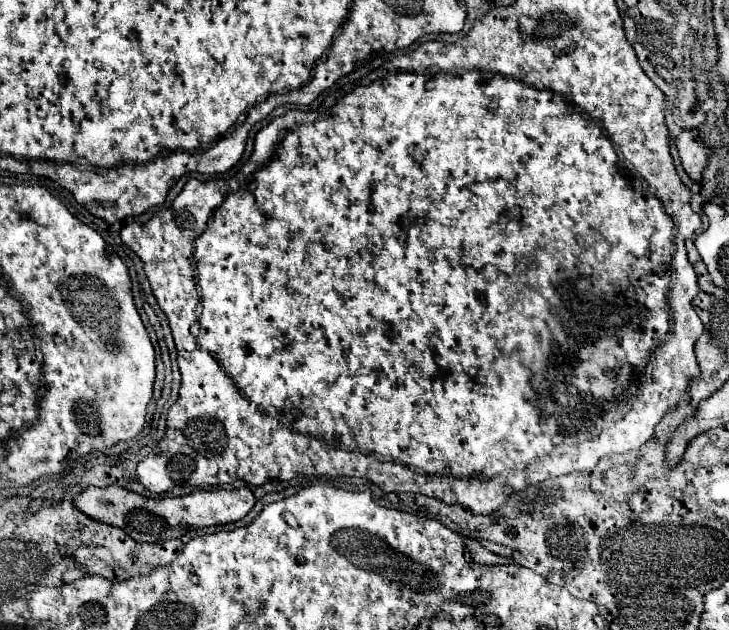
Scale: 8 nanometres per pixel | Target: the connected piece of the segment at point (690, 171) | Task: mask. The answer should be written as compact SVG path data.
M697 129L693 131L681 131L681 135L675 139L680 160L687 175L695 181L699 177L699 185L702 182L702 172L707 165L707 147L701 139L697 139Z

